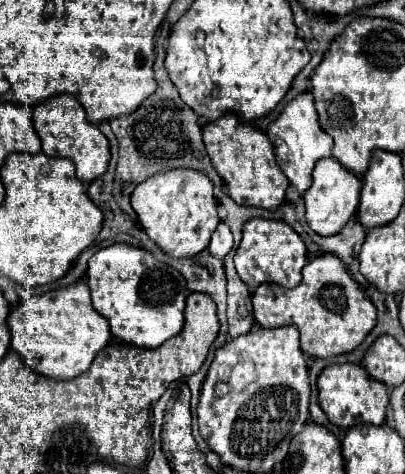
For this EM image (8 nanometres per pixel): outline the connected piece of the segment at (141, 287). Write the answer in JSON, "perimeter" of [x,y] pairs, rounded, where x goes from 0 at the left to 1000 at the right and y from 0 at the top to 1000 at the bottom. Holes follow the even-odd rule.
{"perimeter":[[[274,515],[220,544],[215,599],[235,654],[264,671],[274,705],[343,734],[393,734],[452,692],[457,595],[447,578],[383,549],[358,523]],[[358,578],[358,582],[353,582]]]}

